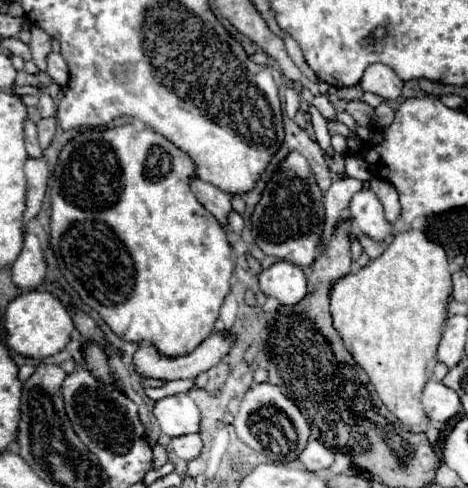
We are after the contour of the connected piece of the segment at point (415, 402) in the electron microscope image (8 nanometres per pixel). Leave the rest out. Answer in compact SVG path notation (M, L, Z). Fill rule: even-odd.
M406 230L392 236L384 252L366 266L340 278L330 294L330 312L334 328L344 340L346 350L354 356L358 366L368 374L384 406L394 412L402 424L412 432L426 432L424 410L420 404L422 388L434 372L436 348L446 320L446 304L452 292L452 274L448 256L438 242L432 242L422 230Z

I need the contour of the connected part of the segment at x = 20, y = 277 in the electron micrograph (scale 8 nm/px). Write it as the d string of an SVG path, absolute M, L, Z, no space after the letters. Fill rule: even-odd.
M36 234L24 236L24 248L18 260L12 264L12 280L22 290L40 288L46 278L46 260L44 250Z

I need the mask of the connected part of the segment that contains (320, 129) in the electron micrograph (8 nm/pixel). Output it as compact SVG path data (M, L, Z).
M310 106L308 111L311 115L311 121L316 134L317 143L324 153L333 155L335 151L331 145L331 136L327 128L328 120L325 119L314 106Z

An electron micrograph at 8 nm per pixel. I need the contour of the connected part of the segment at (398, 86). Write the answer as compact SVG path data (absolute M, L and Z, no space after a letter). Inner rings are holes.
M372 64L362 80L360 80L360 86L366 90L366 92L374 92L378 96L382 96L384 100L398 100L400 94L402 94L402 88L404 88L404 82L384 64Z

